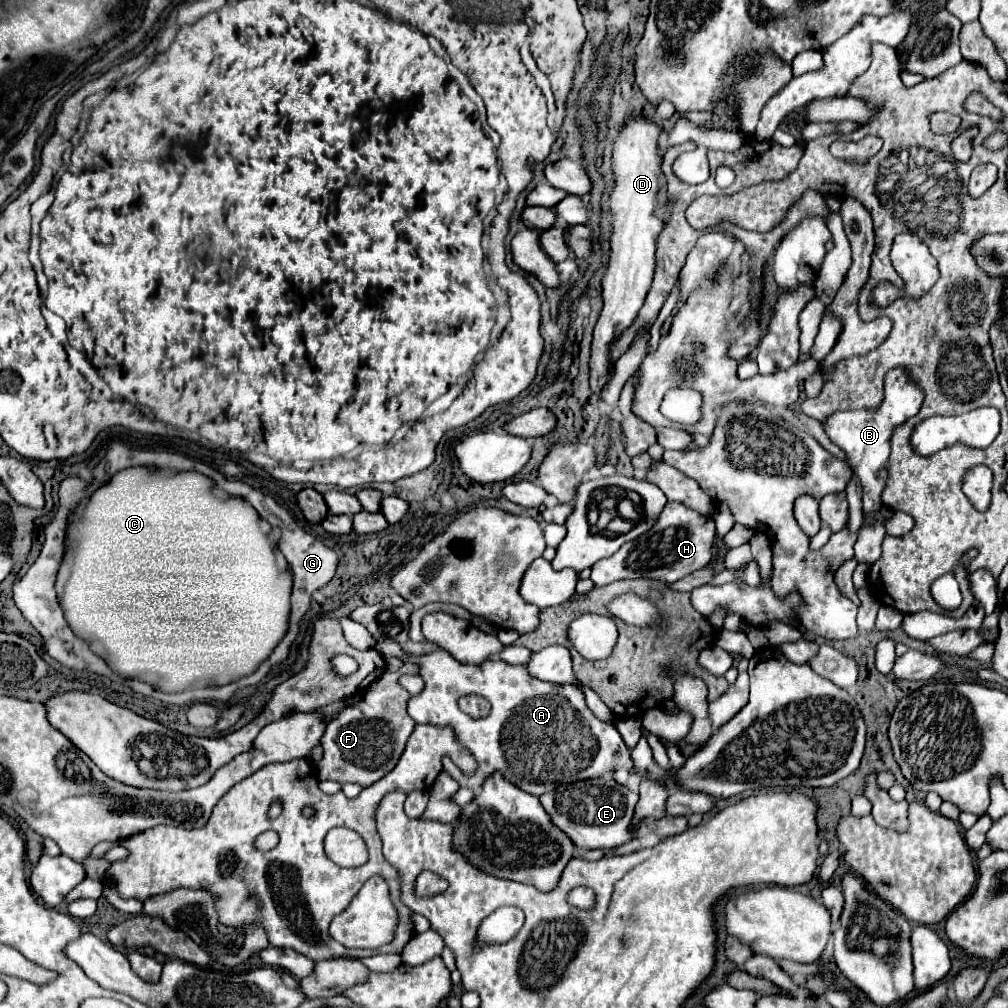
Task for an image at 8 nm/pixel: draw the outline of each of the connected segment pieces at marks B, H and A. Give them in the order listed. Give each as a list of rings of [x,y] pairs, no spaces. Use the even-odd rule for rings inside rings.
[[[892,369],[886,375],[884,383],[884,401],[876,409],[858,409],[858,411],[838,411],[828,421],[824,421],[824,431],[846,453],[846,463],[858,475],[864,493],[862,493],[862,511],[876,513],[882,507],[880,493],[886,483],[886,465],[890,457],[890,437],[896,427],[900,427],[906,419],[918,413],[922,405],[924,393],[916,389],[916,385],[908,379],[902,369]]]
[[[666,503],[656,525],[634,541],[624,543],[612,557],[600,559],[592,567],[594,585],[602,587],[620,579],[656,579],[664,583],[674,583],[712,561],[714,553],[714,519],[704,517],[682,503]]]
[[[394,641],[376,643],[374,649],[382,657],[396,657],[404,663],[416,661],[420,677],[424,679],[424,689],[420,695],[410,697],[408,715],[418,725],[448,725],[454,731],[456,741],[468,749],[478,767],[472,775],[466,775],[448,755],[444,755],[443,770],[474,793],[482,787],[484,777],[494,771],[502,771],[508,781],[538,797],[552,791],[556,785],[600,777],[630,761],[628,747],[614,723],[600,721],[588,707],[584,707],[584,695],[574,685],[542,683],[540,679],[530,677],[526,667],[508,665],[498,659],[468,665],[452,659],[450,653],[440,649],[428,655],[412,655],[402,651],[400,643]],[[464,695],[480,695],[488,699],[492,705],[490,715],[484,719],[472,719],[458,711],[458,697]]]

